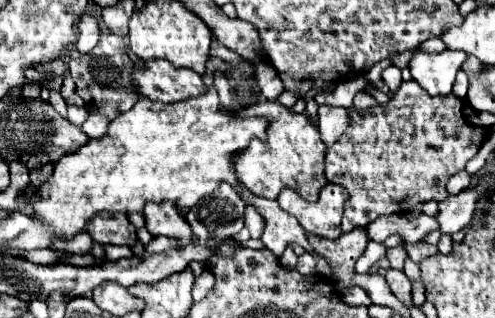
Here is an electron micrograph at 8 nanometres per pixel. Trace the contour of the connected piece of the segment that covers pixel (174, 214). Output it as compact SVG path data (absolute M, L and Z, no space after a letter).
M146 202L144 208L146 218L146 230L152 236L168 236L176 240L176 246L182 248L190 242L192 230L180 210L172 202Z

